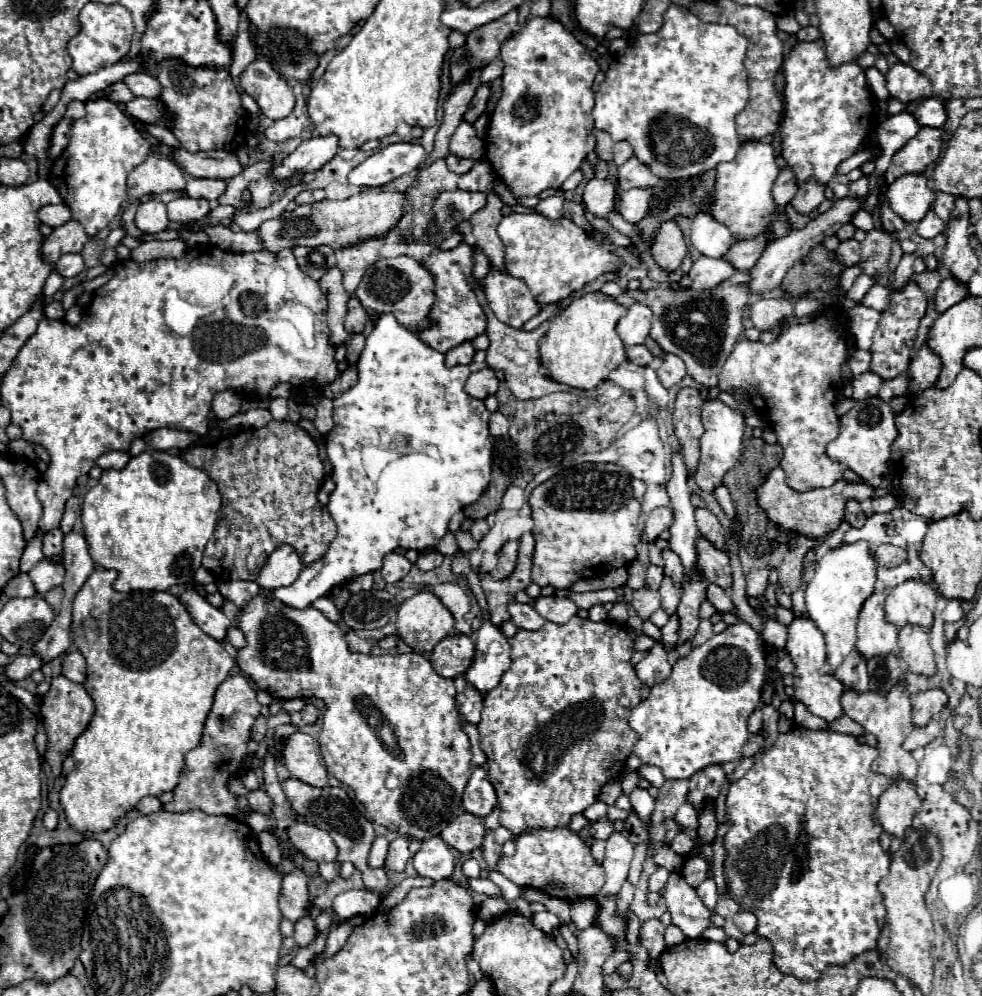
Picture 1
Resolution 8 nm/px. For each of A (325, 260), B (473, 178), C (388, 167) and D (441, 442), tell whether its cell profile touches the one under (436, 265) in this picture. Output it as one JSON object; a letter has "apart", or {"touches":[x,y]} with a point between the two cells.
{"A":"apart","B":"apart","C":"apart","D":{"touches":[428,344]}}

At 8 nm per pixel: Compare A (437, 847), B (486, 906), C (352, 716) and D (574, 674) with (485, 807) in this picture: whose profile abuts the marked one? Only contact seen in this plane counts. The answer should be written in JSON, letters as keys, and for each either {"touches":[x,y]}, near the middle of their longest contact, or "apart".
{"A":"apart","B":"apart","C":{"touches":[463,791]},"D":{"touches":[491,784]}}

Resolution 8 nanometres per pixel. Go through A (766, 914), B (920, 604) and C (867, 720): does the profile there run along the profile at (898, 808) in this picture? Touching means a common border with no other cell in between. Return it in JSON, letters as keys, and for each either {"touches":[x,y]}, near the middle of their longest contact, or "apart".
{"A":{"touches":[876,806]},"B":"apart","C":{"touches":[903,779]}}

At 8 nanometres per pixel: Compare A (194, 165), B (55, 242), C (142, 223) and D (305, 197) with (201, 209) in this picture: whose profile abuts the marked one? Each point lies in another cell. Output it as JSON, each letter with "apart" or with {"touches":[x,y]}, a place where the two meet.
{"A":"apart","B":"apart","C":{"touches":[167,214]},"D":"apart"}

